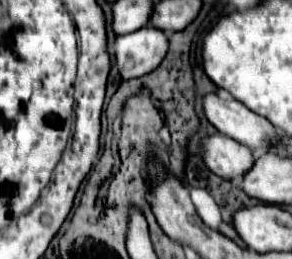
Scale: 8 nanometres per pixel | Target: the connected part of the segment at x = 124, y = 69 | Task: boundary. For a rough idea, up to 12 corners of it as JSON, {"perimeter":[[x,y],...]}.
{"perimeter":[[145,26],[119,36],[123,80],[155,70],[167,56],[167,34]]}

